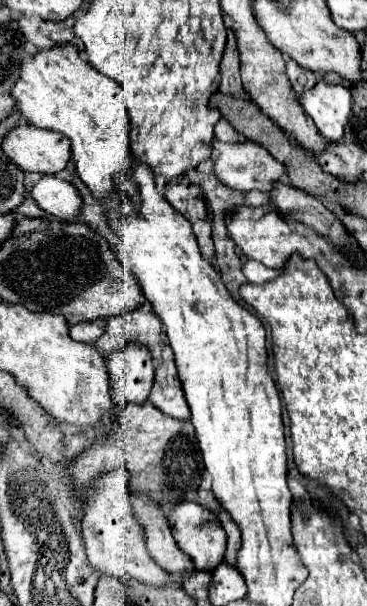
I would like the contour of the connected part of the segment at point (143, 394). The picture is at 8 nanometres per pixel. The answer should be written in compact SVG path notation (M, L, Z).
M126 345L107 360L111 397L116 405L146 403L154 385L152 357L140 345Z

